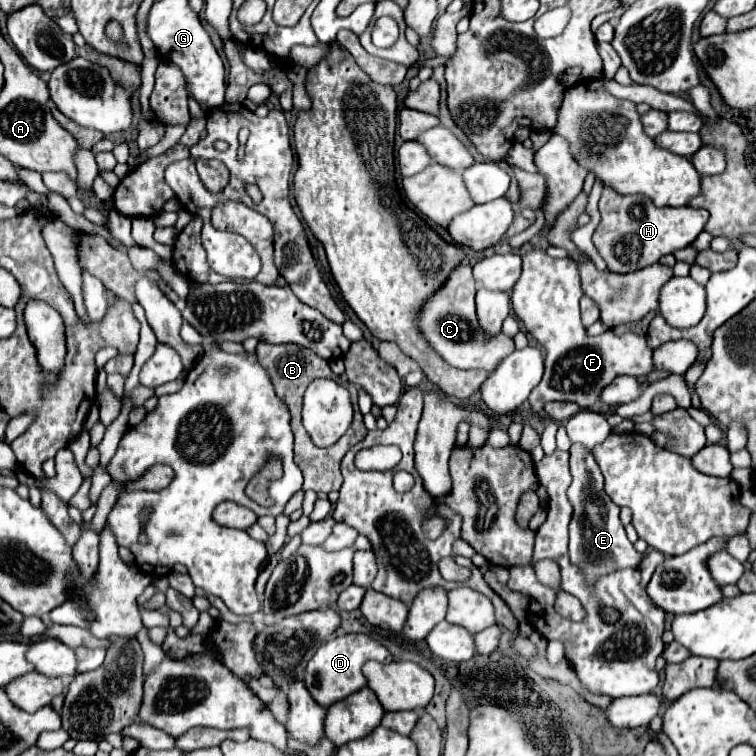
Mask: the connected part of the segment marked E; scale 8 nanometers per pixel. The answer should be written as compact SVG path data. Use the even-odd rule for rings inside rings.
M580 445L570 449L570 473L572 485L568 489L568 499L572 501L574 515L570 521L570 561L578 565L586 579L592 583L598 577L624 567L638 567L642 555L628 541L624 525L620 523L620 507L604 493L604 479L598 463Z

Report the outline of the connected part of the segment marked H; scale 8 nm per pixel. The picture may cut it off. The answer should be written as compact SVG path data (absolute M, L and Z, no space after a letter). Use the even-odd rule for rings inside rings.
M604 187L600 197L602 221L594 231L592 243L608 269L614 273L634 273L654 265L662 255L688 247L708 221L706 209L694 207L656 207L644 195L622 195L612 187Z

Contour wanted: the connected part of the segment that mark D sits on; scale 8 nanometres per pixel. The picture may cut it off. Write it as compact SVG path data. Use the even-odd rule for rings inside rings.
M362 633L336 637L332 641L326 641L316 651L316 655L308 661L306 675L304 675L304 685L306 685L308 693L312 695L312 699L320 707L328 709L332 703L342 701L350 693L356 693L362 687L366 687L366 677L362 675L362 665L370 659L380 661L380 663L390 663L392 655L384 645L380 645L378 641L374 641L374 639L370 639L368 635L362 635Z

